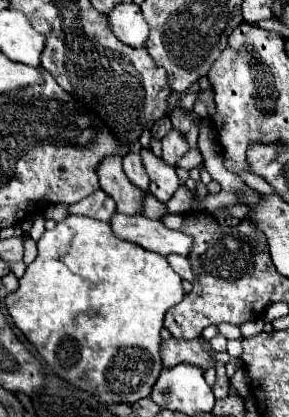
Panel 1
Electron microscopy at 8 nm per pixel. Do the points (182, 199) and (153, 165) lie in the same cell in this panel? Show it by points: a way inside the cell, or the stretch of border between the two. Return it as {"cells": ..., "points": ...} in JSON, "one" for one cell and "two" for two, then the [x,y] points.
{"cells":"two","points":[[165,204],[172,198],[172,196],[181,186],[181,184]]}

